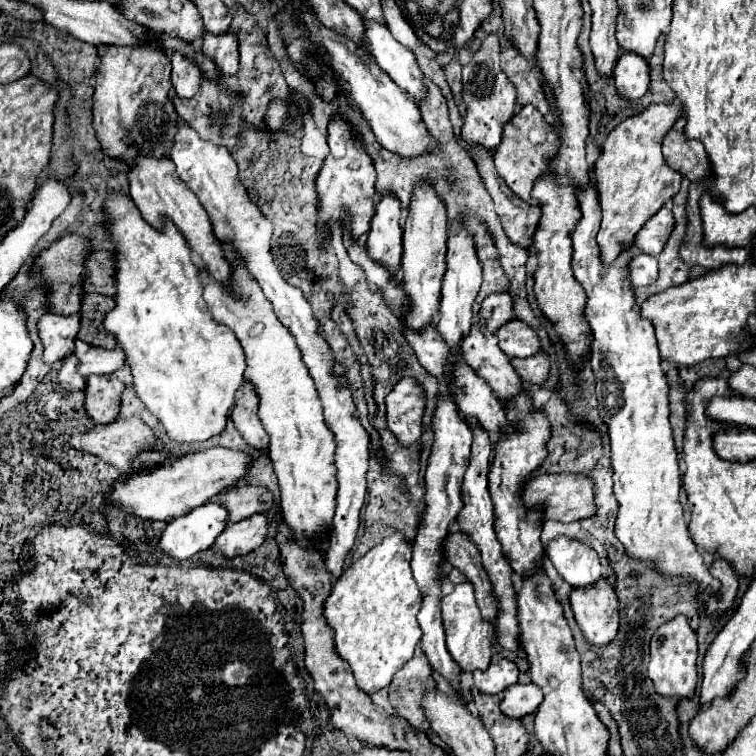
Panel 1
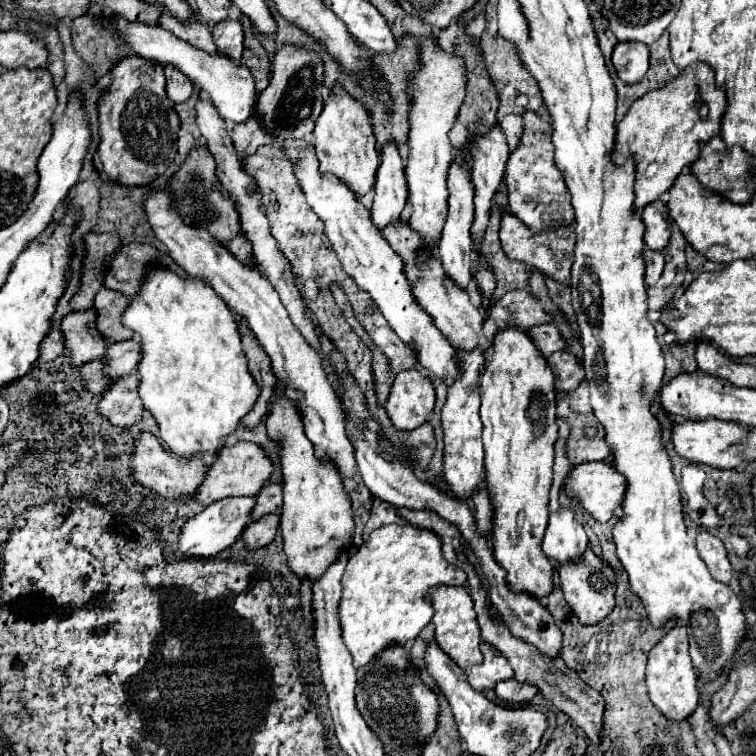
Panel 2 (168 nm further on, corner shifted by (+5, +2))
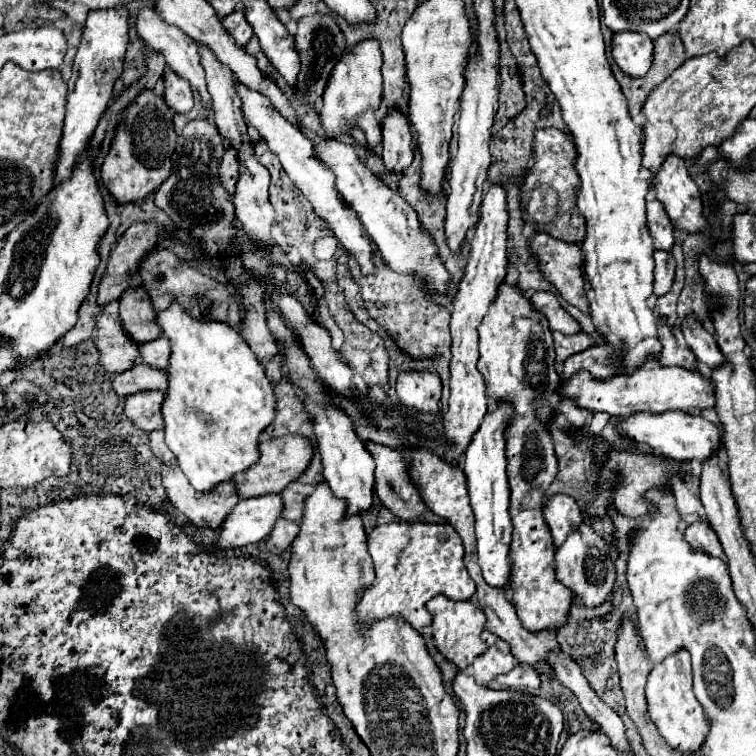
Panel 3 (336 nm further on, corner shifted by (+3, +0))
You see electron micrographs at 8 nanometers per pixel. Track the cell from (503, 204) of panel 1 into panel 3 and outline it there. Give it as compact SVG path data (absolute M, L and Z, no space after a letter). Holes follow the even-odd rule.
M538 233L532 241L532 251L540 261L540 271L558 289L558 293L588 315L588 297L584 289L584 257L576 243L564 243L550 237L548 233Z

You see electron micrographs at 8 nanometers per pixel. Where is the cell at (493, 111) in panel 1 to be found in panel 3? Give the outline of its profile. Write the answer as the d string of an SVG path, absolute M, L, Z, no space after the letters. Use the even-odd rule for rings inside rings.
M490 185L488 193L482 199L480 219L470 239L470 255L468 255L464 275L458 283L458 291L454 295L454 309L450 319L450 333L452 333L450 375L452 377L450 377L450 401L448 401L450 409L444 415L444 429L452 443L452 447L446 453L446 461L450 461L452 465L456 465L460 455L466 451L466 447L472 441L472 435L478 431L484 419L484 413L488 411L488 397L484 395L484 379L480 379L480 371L476 369L476 359L480 359L476 327L480 325L490 303L496 299L498 287L506 277L506 265L508 265L506 223L508 223L506 191L500 185Z

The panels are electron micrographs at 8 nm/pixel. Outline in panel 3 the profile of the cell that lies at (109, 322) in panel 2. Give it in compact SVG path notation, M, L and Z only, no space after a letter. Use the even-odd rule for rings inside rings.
M130 289L120 297L120 317L124 321L124 329L128 331L128 335L138 341L138 343L146 343L146 341L154 341L162 335L160 327L156 325L156 311L152 307L150 295L144 289Z

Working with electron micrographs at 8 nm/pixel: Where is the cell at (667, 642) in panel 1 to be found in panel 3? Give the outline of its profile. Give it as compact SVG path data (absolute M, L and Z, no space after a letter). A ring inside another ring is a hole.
M678 651L652 669L646 683L646 699L648 713L658 727L658 733L668 741L668 745L678 751L696 753L708 731L708 719L692 691L692 667L688 651Z

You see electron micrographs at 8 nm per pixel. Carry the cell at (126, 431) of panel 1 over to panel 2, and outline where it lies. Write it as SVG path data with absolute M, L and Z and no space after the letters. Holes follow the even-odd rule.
M140 433L138 439L134 439L132 445L132 455L130 455L130 471L132 479L148 489L154 489L166 499L178 499L184 501L186 497L192 497L198 489L198 485L204 479L204 473L208 471L206 465L202 465L198 459L184 459L184 457L174 457L174 453L164 451L164 447L158 443L158 439L152 433Z

